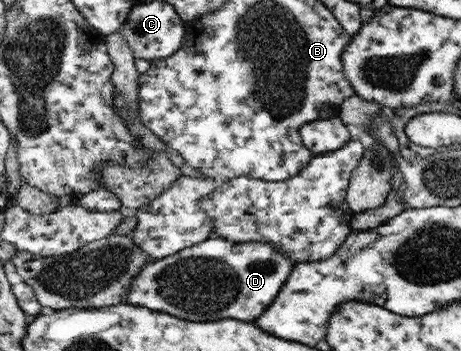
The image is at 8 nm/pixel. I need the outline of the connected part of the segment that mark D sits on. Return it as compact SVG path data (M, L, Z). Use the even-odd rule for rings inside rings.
M213 236L203 243L176 252L175 255L151 260L134 276L132 288L128 290L124 302L197 322L235 319L253 323L275 302L293 270L294 260L272 244L238 243Z

